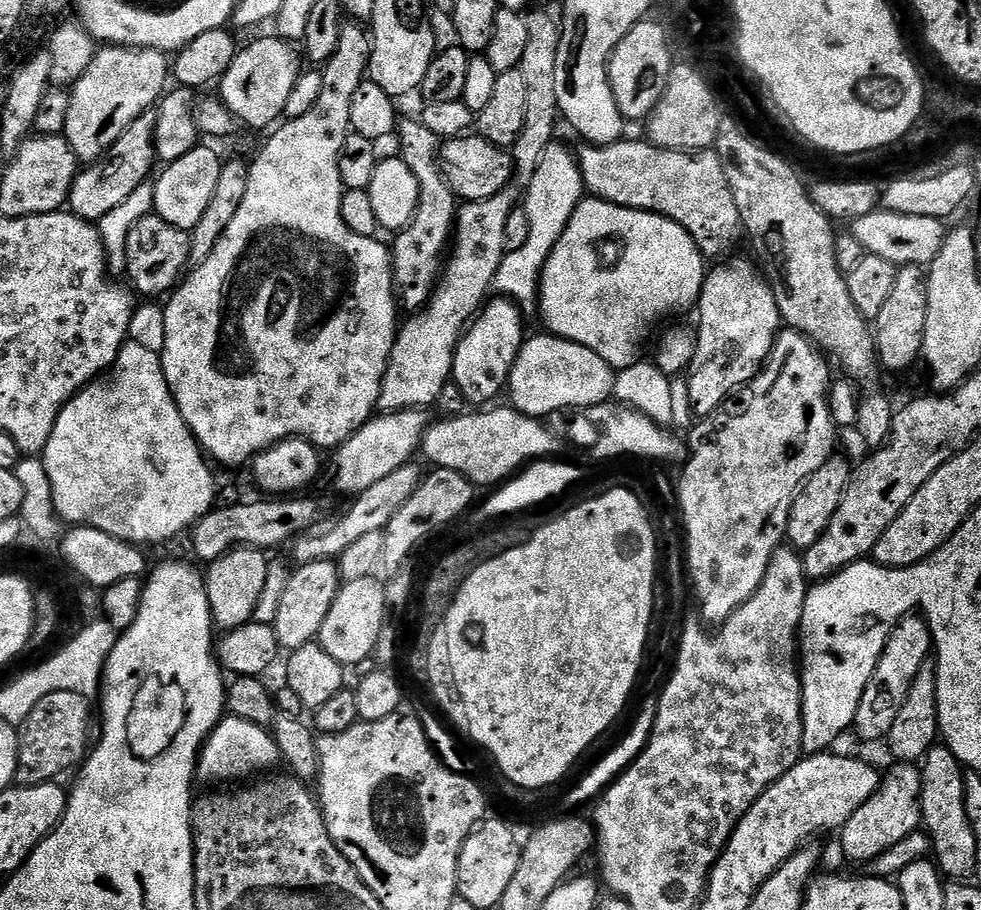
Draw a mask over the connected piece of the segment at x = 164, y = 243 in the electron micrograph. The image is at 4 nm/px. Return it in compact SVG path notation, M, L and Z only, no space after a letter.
M155 214L142 218L134 230L130 230L130 238L126 238L126 273L132 279L131 287L144 296L160 296L171 293L181 283L186 269L189 267L191 235L175 228L161 216Z

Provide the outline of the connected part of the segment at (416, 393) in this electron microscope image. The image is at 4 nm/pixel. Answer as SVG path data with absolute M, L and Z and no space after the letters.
M531 12L526 16L528 37L519 67L522 83L526 86L526 126L522 126L522 134L518 134L510 149L515 186L503 188L485 200L469 200L459 205L454 235L450 241L450 255L436 281L436 289L423 308L409 315L412 317L405 324L403 321L399 325L390 362L382 378L378 405L381 413L405 412L408 408L431 409L437 403L443 386L452 380L456 345L489 297L492 282L504 257L506 222L518 206L521 190L527 189L530 178L534 178L542 150L553 143L555 136L552 135L556 132L556 120L560 116L558 94L554 94L560 24L557 17L555 20L548 12Z

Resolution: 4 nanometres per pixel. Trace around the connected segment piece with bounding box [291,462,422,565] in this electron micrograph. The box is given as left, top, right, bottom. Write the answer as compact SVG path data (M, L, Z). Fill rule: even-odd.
M416 462L403 464L401 468L394 470L394 474L386 474L386 478L382 478L380 482L374 482L365 492L355 497L349 503L352 505L325 532L309 530L297 536L291 545L291 548L293 547L292 556L296 559L295 563L301 565L325 558L339 558L347 548L354 546L354 542L358 542L358 538L362 538L363 535L383 532L388 527L390 518L394 518L396 511L414 494L421 479L422 471L420 472Z

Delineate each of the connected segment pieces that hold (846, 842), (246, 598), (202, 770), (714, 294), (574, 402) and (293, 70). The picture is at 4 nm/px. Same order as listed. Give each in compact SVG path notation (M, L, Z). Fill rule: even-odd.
M896 762L893 768L883 773L880 787L852 817L839 829L840 848L852 860L876 860L878 854L890 850L897 842L902 842L906 834L921 827L920 819L920 768L912 762Z
M234 548L207 565L204 585L212 611L212 623L217 629L229 632L243 624L253 623L259 599L266 583L266 572L270 560L259 548Z
M228 714L204 741L200 760L196 764L196 774L201 781L204 779L240 782L275 769L272 767L275 766L276 760L278 764L280 759L280 751L269 729L259 728L254 722L246 722L242 718Z
M751 259L731 260L717 263L720 265L705 275L698 301L700 325L694 328L696 349L686 379L690 406L700 418L706 418L759 374L782 331L778 302L767 276Z
M543 334L525 339L523 348L513 364L512 373L508 377L506 392L512 395L511 407L517 408L522 414L537 418L548 418L551 412L560 412L563 408L585 410L595 404L604 404L613 399L617 373L594 350L573 340L564 340L561 336Z
M275 34L264 36L245 48L243 45L220 77L218 95L243 127L245 124L248 128L271 129L283 117L286 98L290 98L290 90L294 90L294 82L302 71L300 60L292 48L295 47L289 41Z

